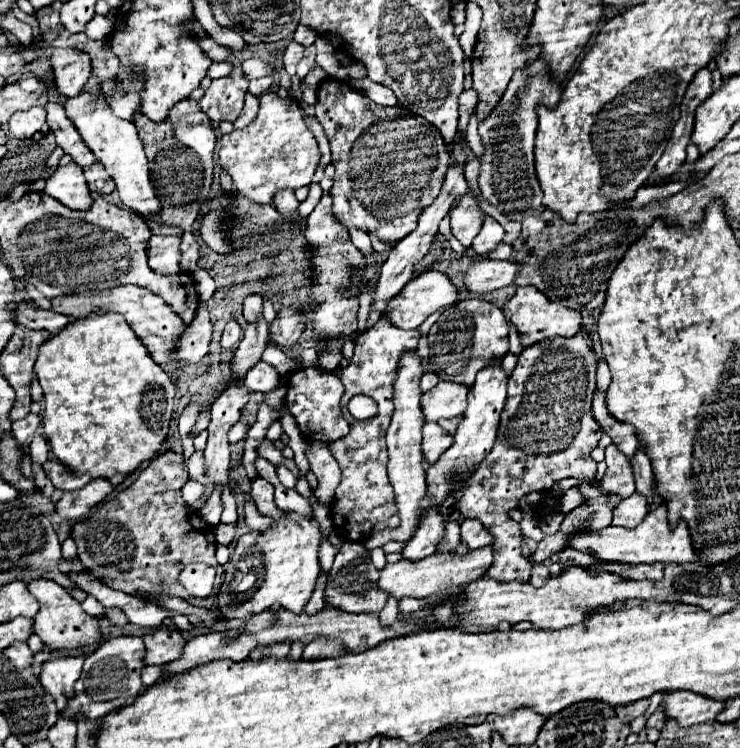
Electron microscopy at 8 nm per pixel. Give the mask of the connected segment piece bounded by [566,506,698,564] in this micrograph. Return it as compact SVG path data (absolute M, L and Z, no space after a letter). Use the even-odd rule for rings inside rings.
M658 506L648 516L644 522L634 528L618 528L618 526L608 526L600 532L578 532L568 538L568 548L588 552L594 560L598 562L626 562L626 564L652 564L652 562L698 562L698 554L692 546L688 526L684 522L678 522L674 530L670 530L668 524L668 512L666 506Z

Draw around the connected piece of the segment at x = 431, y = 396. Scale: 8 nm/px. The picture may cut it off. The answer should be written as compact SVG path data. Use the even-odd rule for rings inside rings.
M440 380L430 392L422 394L422 412L428 422L438 422L440 418L462 416L466 408L468 388L460 384L450 384Z

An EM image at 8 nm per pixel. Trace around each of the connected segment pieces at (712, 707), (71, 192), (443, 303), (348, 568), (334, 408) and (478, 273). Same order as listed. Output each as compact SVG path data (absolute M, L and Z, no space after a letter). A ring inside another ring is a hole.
M670 692L662 698L660 708L666 718L676 720L680 726L694 726L716 720L724 710L724 702L696 696L694 692Z
M78 164L60 166L48 180L44 194L56 198L72 210L88 210L92 206L92 196L84 180L84 172Z
M428 270L416 278L412 278L392 300L388 300L388 308L384 308L384 316L402 330L414 330L418 328L430 314L434 314L438 308L448 308L456 302L458 290L448 280L446 274L438 270Z
M344 542L342 550L338 552L330 574L328 574L328 584L324 592L324 600L332 608L340 608L346 612L380 612L386 604L388 594L376 590L376 580L378 580L378 570L370 566L370 552L360 544L360 542Z
M300 368L292 374L286 394L286 408L296 418L298 428L306 440L332 444L348 434L348 422L344 420L340 410L342 394L344 394L344 386L334 374L320 372L316 368Z
M484 258L480 262L470 264L464 276L464 286L468 292L474 292L474 294L494 292L498 288L510 286L514 282L516 270L518 270L518 264Z

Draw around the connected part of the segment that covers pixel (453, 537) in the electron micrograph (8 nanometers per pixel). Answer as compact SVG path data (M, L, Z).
M444 520L444 526L446 526L446 534L438 544L438 552L454 552L460 542L460 522Z

